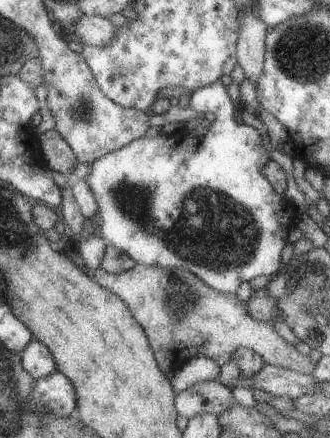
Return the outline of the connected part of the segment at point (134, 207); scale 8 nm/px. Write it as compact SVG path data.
M217 81L193 92L188 100L203 113L216 115L213 123L207 123L205 135L179 135L179 141L174 134L137 138L129 145L92 161L91 172L83 179L97 200L98 234L107 243L127 253L138 264L181 268L199 276L215 291L235 294L245 281L281 271L283 247L300 215L281 194L275 192L261 173L266 163L272 160L269 149L265 148L259 129L239 124L237 110L227 89Z

